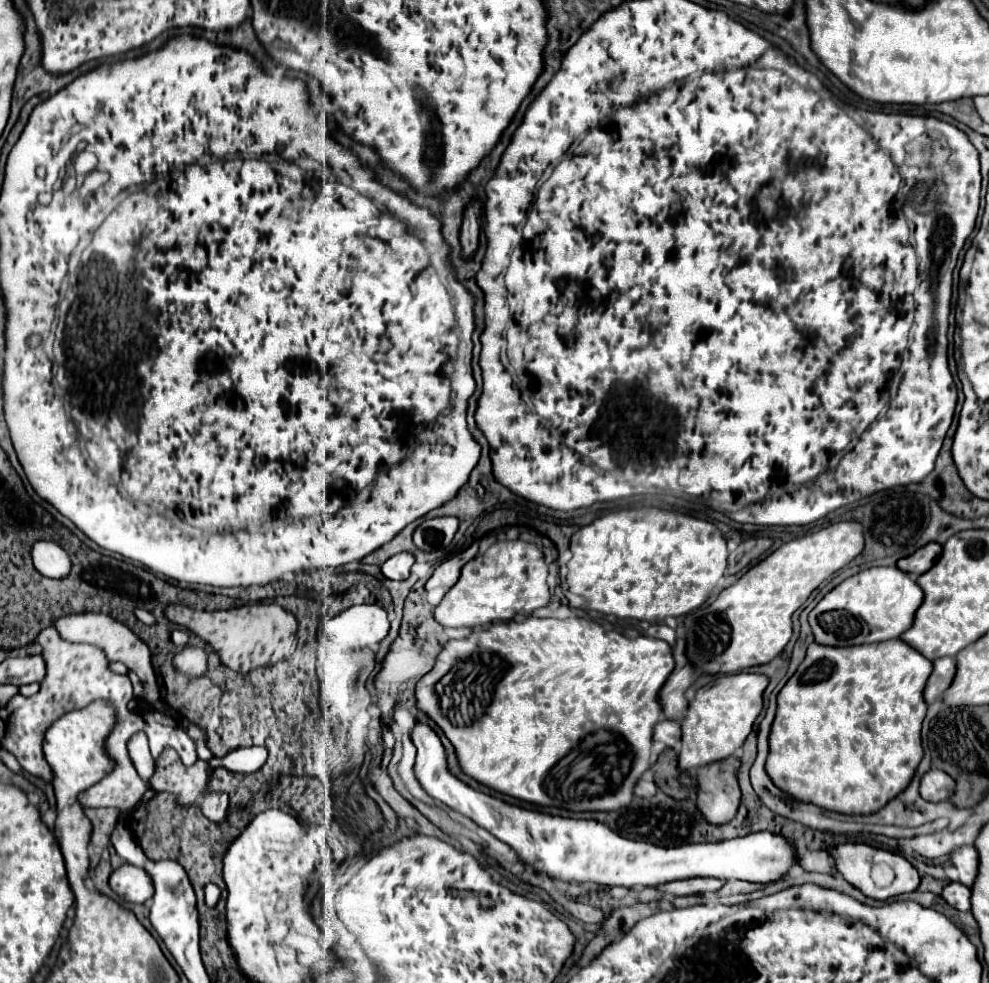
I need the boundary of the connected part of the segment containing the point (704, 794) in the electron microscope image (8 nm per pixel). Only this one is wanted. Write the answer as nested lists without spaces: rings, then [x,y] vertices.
[[[729,757],[721,763],[711,763],[709,767],[697,769],[697,809],[707,823],[723,825],[735,817],[741,799],[737,771],[737,757]]]

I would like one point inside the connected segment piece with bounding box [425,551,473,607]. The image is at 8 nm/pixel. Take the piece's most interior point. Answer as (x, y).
(446, 575)

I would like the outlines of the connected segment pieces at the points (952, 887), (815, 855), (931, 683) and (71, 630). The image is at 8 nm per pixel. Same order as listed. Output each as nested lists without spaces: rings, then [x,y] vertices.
[[[949,883],[949,885],[945,885],[943,887],[943,891],[941,891],[941,897],[951,905],[951,907],[955,907],[957,911],[969,911],[969,895],[971,895],[971,891],[969,891],[969,887],[965,887],[963,883]]]
[[[811,851],[807,855],[799,855],[797,863],[805,869],[805,871],[815,871],[815,873],[827,873],[827,875],[835,875],[835,863],[833,857],[829,855],[829,851]]]
[[[941,657],[933,661],[933,673],[923,691],[925,703],[931,705],[935,699],[939,699],[943,691],[951,685],[953,677],[955,677],[955,659],[953,657]]]
[[[73,613],[73,615],[65,615],[61,619],[55,621],[55,629],[59,631],[59,635],[65,641],[73,641],[73,643],[89,643],[95,645],[99,649],[103,649],[105,657],[113,663],[113,661],[121,661],[125,663],[131,671],[135,671],[139,675],[139,679],[145,685],[145,691],[149,691],[149,703],[153,705],[159,699],[159,687],[153,675],[153,667],[151,667],[151,651],[149,647],[121,621],[113,619],[111,615],[105,613]]]

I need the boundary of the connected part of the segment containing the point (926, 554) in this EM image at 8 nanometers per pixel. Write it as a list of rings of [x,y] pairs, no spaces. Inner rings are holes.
[[[927,543],[921,549],[917,549],[913,555],[907,555],[903,559],[897,561],[897,567],[905,573],[915,573],[921,575],[925,571],[929,571],[935,565],[935,557],[941,553],[941,545],[939,543]]]

